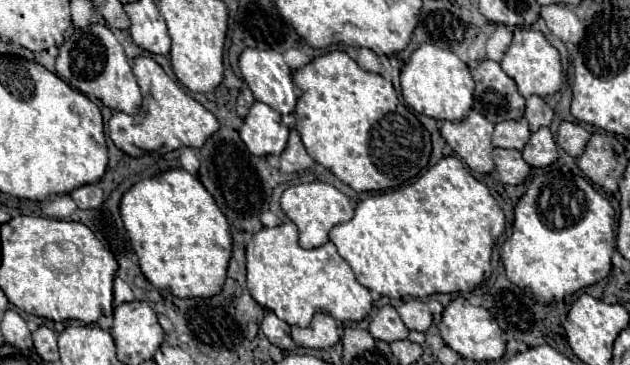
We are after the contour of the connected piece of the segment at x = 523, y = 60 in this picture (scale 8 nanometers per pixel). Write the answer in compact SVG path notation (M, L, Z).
M516 29L514 31L514 39L512 45L508 47L508 51L504 53L504 59L500 61L500 67L504 69L506 75L510 75L522 97L530 97L530 95L538 95L538 97L548 97L554 95L560 85L562 85L562 65L560 65L560 55L558 51L546 41L546 37L536 31L536 29Z

